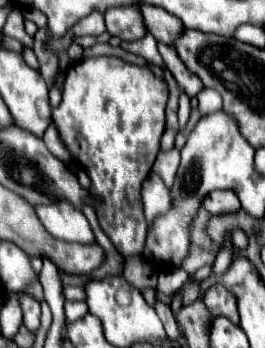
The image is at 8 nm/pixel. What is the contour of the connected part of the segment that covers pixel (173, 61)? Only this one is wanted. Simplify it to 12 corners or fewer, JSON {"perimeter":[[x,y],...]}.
{"perimeter":[[158,44],[160,56],[178,86],[196,96],[202,84],[172,46]]}

